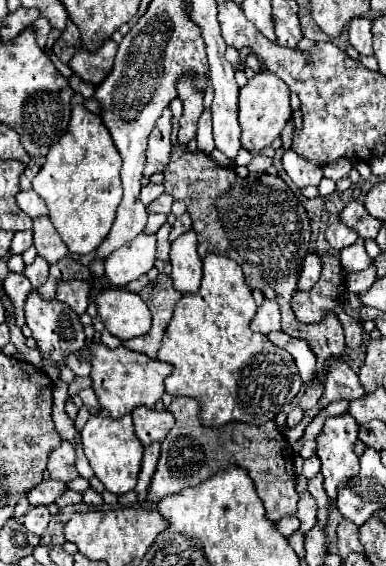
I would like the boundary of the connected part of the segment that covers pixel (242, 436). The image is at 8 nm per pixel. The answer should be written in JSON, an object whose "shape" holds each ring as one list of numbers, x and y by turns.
{"shape":[[175,397,169,411,175,415,175,427,161,443,161,457,149,487,149,501,157,503,169,493,193,487,231,463,249,469,249,475,257,487,257,495,263,499,267,517,273,523,289,513,297,513,299,497,295,493,293,453,289,441,277,429,275,421,267,421,261,427,235,421,229,421,223,427,205,427,201,423,201,405,191,397]]}

